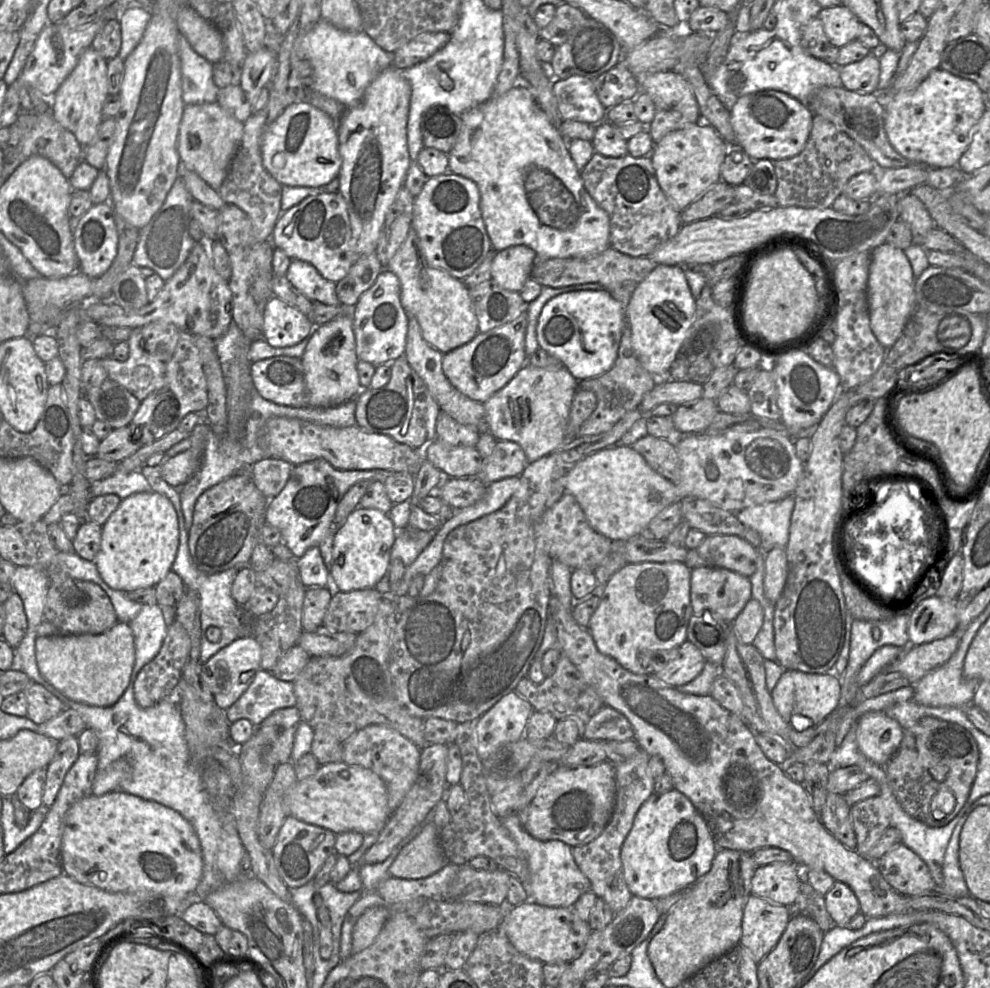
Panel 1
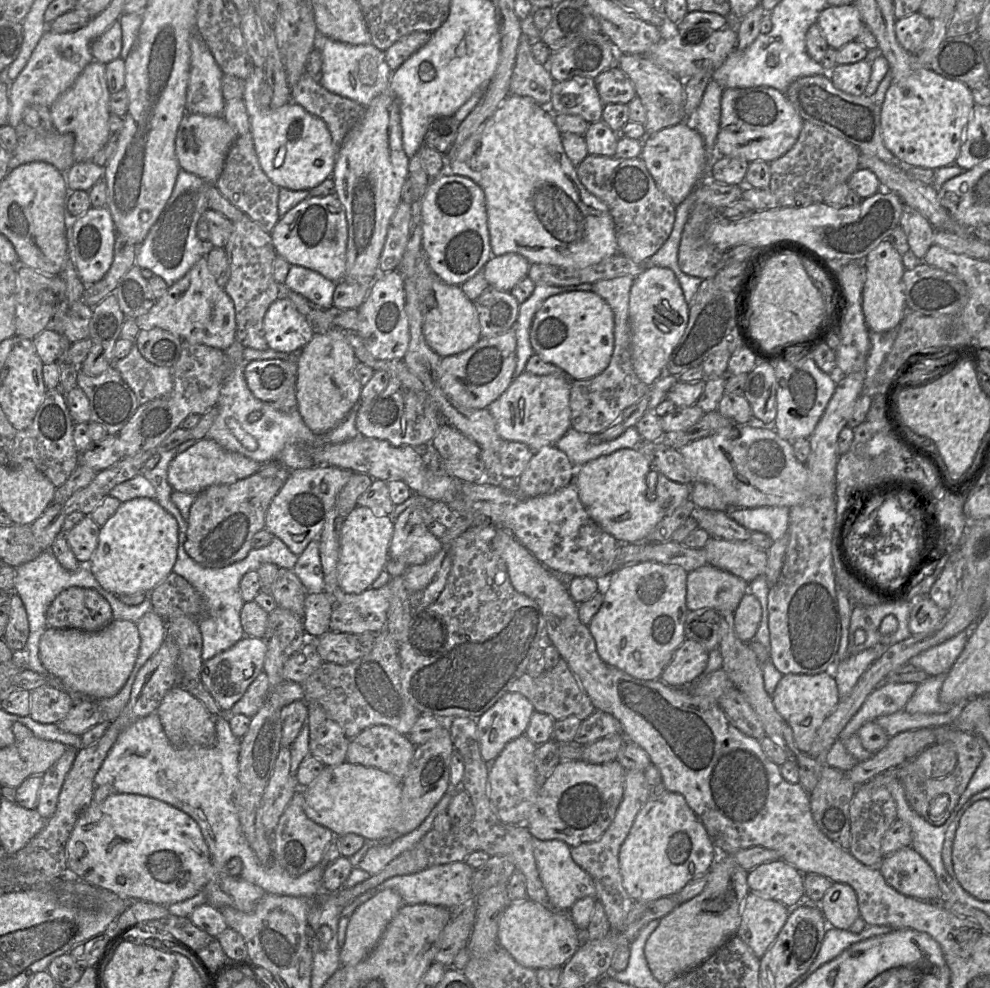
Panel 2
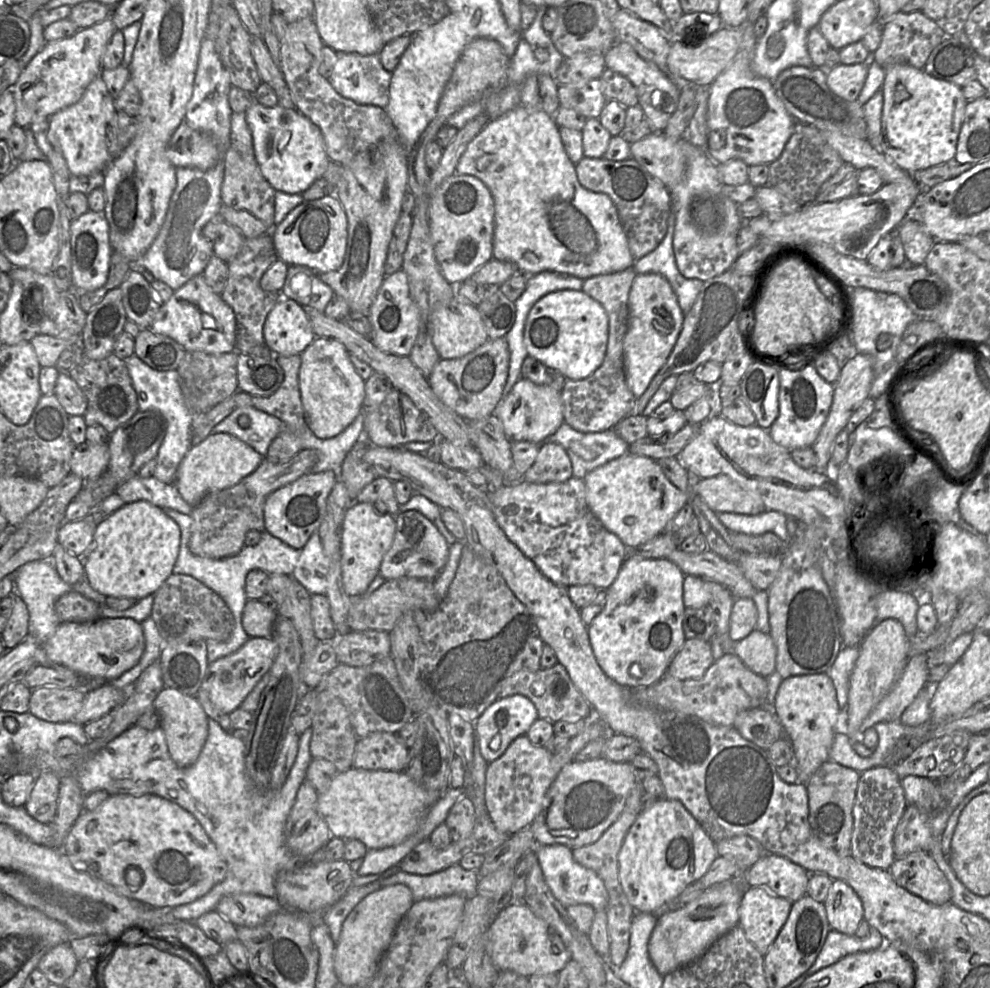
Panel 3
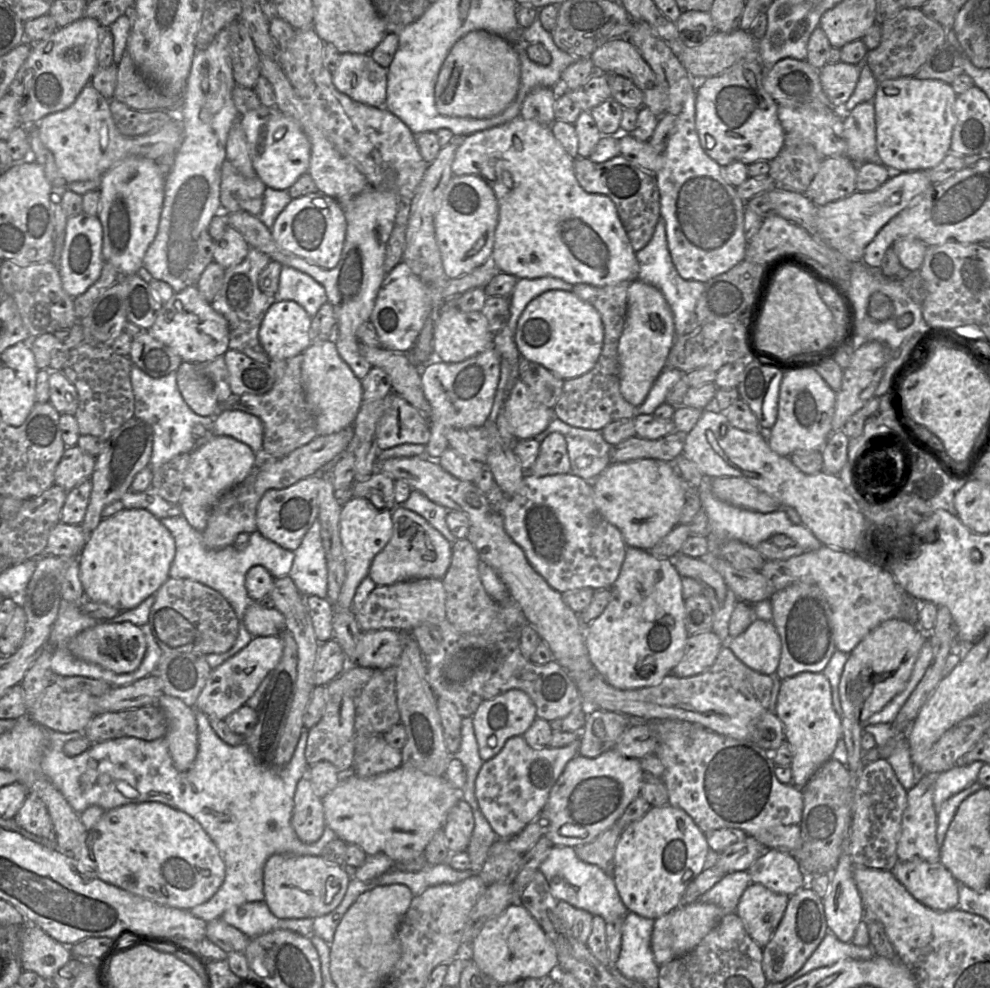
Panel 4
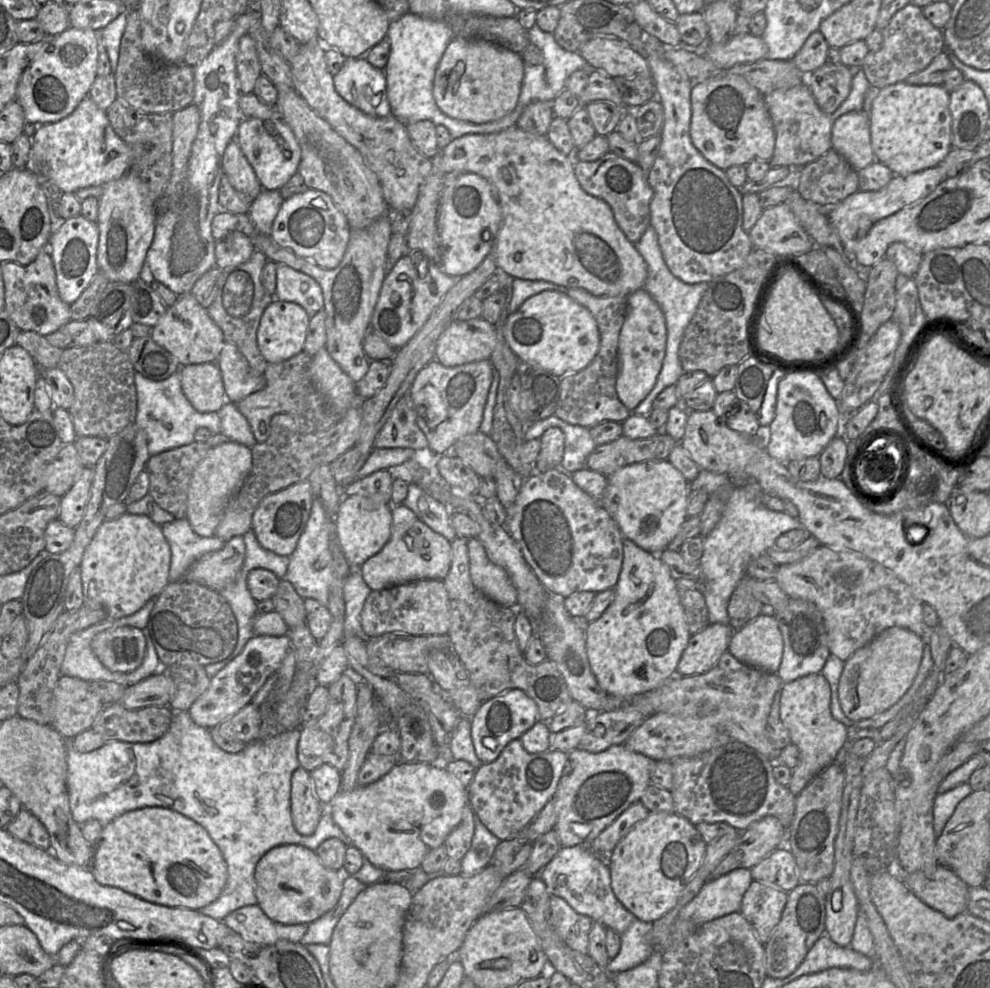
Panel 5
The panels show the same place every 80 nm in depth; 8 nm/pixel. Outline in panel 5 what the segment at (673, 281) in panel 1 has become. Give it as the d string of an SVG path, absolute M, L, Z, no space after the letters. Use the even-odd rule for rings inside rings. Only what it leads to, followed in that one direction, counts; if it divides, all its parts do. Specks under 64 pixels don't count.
M644 288L631 293L619 337L616 381L618 397L631 412L648 396L656 383L665 355L666 337L664 314L657 302Z

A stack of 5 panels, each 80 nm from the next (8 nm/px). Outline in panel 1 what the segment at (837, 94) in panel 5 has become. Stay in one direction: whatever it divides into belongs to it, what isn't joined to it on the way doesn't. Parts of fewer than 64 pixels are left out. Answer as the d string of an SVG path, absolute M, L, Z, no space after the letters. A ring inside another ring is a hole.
M869 53L861 61L839 68L842 86L860 95L877 94L880 78L879 59Z

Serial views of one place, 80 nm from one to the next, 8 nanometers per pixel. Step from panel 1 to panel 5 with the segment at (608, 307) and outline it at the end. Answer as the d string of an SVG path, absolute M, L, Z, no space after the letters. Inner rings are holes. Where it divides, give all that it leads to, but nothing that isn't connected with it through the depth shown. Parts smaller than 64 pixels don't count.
M543 291L527 299L520 308L508 314L503 334L521 362L537 364L559 378L585 369L600 347L598 324L591 312L567 294Z

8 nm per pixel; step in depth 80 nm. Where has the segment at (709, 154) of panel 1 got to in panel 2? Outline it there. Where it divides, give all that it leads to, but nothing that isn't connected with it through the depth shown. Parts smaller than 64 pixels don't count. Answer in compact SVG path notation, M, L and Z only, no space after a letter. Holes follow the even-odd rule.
M685 122L647 135L643 140L640 158L644 161L658 188L675 206L681 204L707 175L707 156L703 139Z

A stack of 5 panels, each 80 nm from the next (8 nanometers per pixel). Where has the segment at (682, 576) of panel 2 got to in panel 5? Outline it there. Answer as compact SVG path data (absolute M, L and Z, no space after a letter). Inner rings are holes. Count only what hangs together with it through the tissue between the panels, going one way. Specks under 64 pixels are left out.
M623 538L623 560L615 597L602 615L586 624L585 650L599 687L615 696L630 698L655 689L676 674L679 659L691 636L679 600L675 579L658 554L652 554Z

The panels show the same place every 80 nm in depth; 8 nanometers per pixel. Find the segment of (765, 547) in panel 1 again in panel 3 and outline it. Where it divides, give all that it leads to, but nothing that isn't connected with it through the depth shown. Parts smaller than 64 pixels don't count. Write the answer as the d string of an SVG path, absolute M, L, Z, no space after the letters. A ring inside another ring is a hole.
M765 510L755 515L720 512L720 523L729 532L760 536L766 532L776 534L785 544L792 541L787 532L787 516L779 511Z

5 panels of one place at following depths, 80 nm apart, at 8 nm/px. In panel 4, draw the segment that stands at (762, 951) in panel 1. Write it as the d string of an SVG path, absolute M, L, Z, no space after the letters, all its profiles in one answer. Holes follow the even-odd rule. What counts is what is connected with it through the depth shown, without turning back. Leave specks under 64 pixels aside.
M752 882L742 893L735 913L759 947L763 948L772 937L784 914L788 898Z

